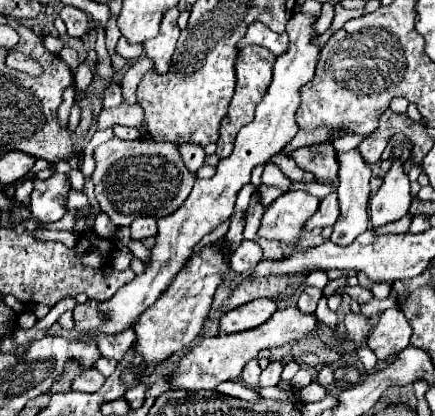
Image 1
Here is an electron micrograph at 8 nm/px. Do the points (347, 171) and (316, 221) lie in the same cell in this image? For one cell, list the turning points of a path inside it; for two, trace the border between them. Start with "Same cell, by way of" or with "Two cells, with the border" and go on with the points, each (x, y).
Two cells, with the border (333, 227), (334, 224), (338, 221), (341, 212), (339, 198), (337, 197), (336, 192)

